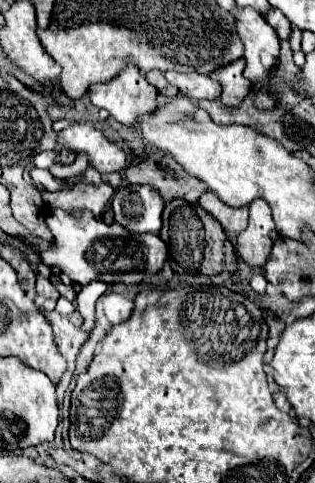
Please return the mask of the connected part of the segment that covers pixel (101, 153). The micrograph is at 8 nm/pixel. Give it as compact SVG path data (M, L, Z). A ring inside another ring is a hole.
M70 125L60 131L58 145L70 153L86 153L90 167L98 173L118 173L128 167L128 153L116 143L110 143L98 129L90 125Z

